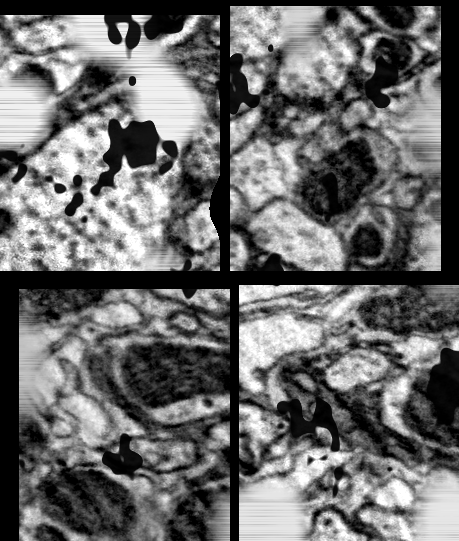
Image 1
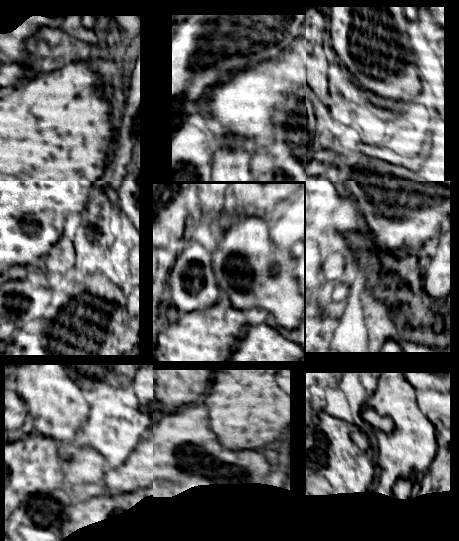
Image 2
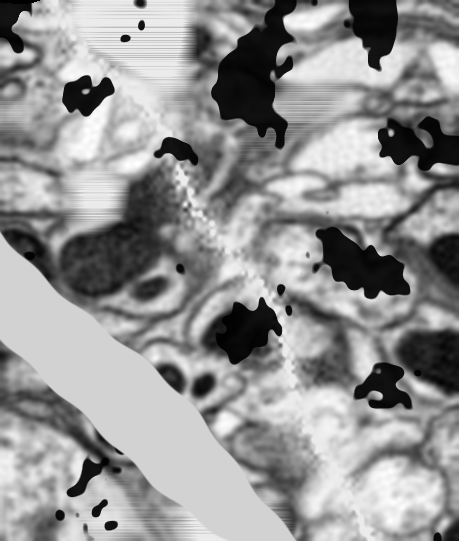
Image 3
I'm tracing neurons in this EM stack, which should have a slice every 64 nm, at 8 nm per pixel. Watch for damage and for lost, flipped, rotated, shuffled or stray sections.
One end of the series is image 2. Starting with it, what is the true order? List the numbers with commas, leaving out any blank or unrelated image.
2, 1, 3

